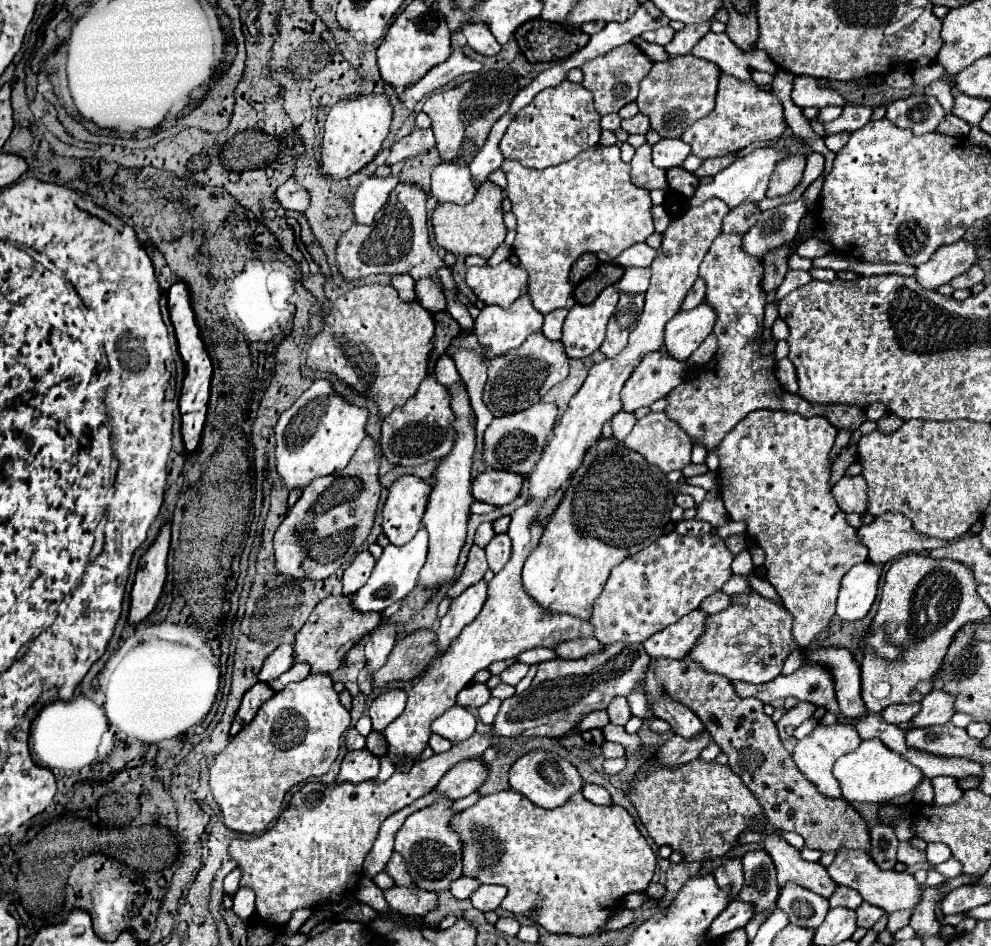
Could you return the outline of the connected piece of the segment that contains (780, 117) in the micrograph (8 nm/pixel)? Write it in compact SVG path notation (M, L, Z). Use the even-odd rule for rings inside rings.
M722 74L716 94L716 108L708 116L700 118L690 128L686 128L682 140L692 146L694 156L704 160L738 152L754 142L774 140L784 132L784 128L786 128L784 110L776 96L772 96L768 90L758 88L752 82L742 82L736 80L734 76Z

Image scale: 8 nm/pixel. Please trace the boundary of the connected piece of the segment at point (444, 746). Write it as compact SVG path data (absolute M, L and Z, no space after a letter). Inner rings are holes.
M432 734L428 744L430 744L430 748L432 748L436 754L440 754L440 752L448 752L448 750L452 748L452 742L446 740L446 738L442 738L442 736L438 736L438 734Z

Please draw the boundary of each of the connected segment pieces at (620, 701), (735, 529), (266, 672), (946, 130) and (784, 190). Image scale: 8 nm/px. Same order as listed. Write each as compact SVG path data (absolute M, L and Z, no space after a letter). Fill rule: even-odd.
M624 696L614 698L614 700L610 702L610 706L606 708L606 712L608 712L608 716L610 716L610 722L612 722L612 724L620 724L620 726L624 726L624 724L630 720L630 716L632 716L630 706L628 706L628 702L626 702Z
M726 522L722 528L718 528L718 536L724 540L726 536L732 536L732 534L744 534L746 532L746 522Z
M282 644L266 658L266 664L262 666L262 672L258 674L258 680L272 682L292 666L294 666L294 646Z
M947 115L945 119L939 124L936 131L938 133L948 136L967 136L970 132L971 126L964 120L954 116Z
M791 155L781 160L772 173L766 196L774 198L792 192L792 188L802 180L805 166L806 157L802 155Z

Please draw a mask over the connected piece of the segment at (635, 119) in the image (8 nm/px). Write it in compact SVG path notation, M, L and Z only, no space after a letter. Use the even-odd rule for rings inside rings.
M636 114L628 120L622 120L622 128L628 132L628 134L646 134L650 130L650 120L646 120L644 114Z

